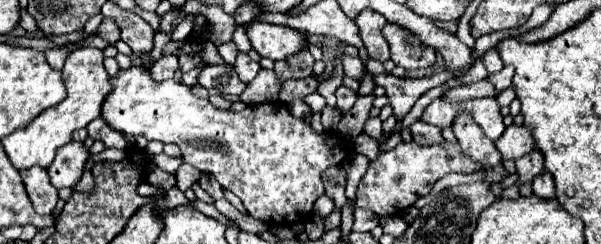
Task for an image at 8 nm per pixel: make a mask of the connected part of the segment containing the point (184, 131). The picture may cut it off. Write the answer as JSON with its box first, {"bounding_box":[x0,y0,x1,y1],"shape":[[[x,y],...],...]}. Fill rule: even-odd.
{"bounding_box":[102,68,348,226],"shape":[[[128,68],[120,70],[116,78],[112,78],[114,92],[108,96],[102,108],[102,118],[122,134],[138,136],[142,134],[146,140],[160,140],[162,144],[176,144],[180,148],[180,158],[198,168],[200,172],[214,174],[222,188],[234,192],[250,216],[268,222],[288,226],[292,222],[300,222],[310,218],[312,206],[318,196],[324,194],[324,184],[320,174],[330,166],[340,166],[348,160],[348,142],[344,138],[328,138],[326,132],[318,134],[308,122],[296,118],[288,112],[282,102],[266,102],[258,106],[246,106],[240,112],[218,110],[206,98],[198,98],[192,94],[188,86],[176,80],[154,82],[150,72],[144,68]]]}

